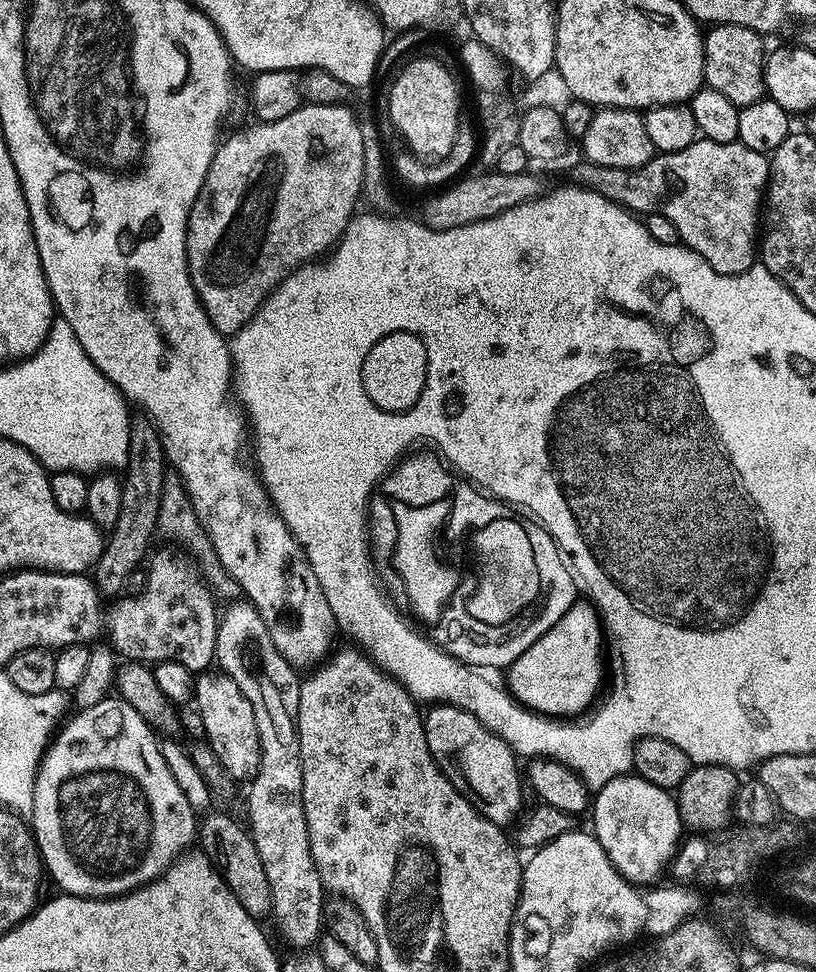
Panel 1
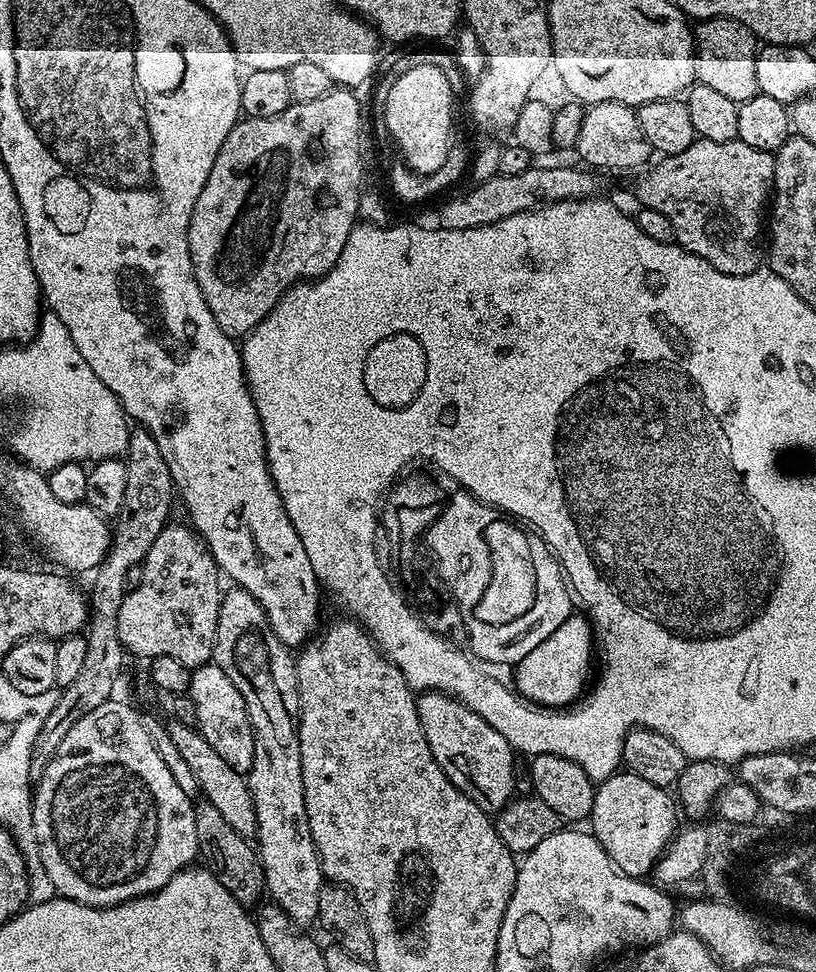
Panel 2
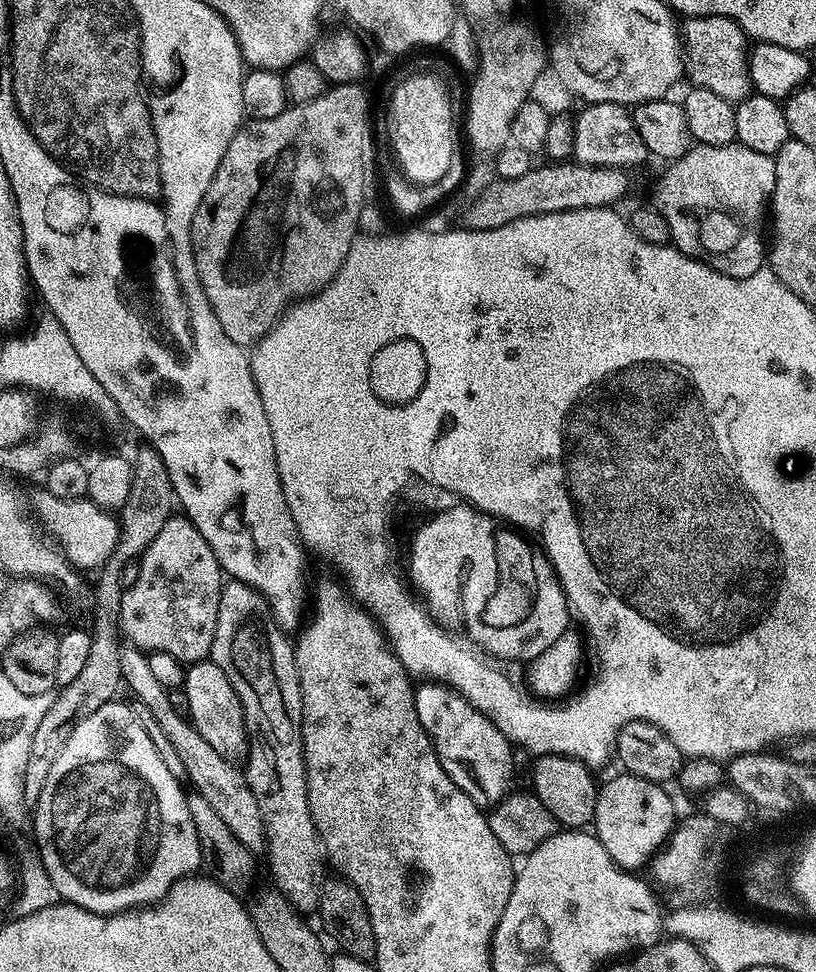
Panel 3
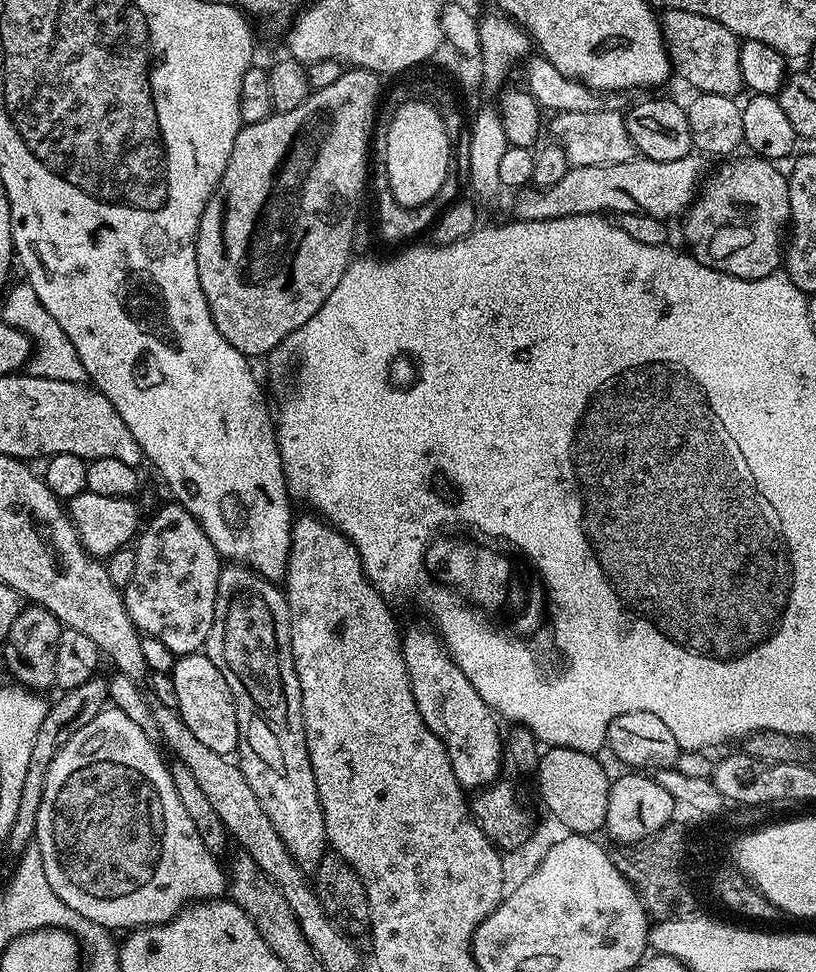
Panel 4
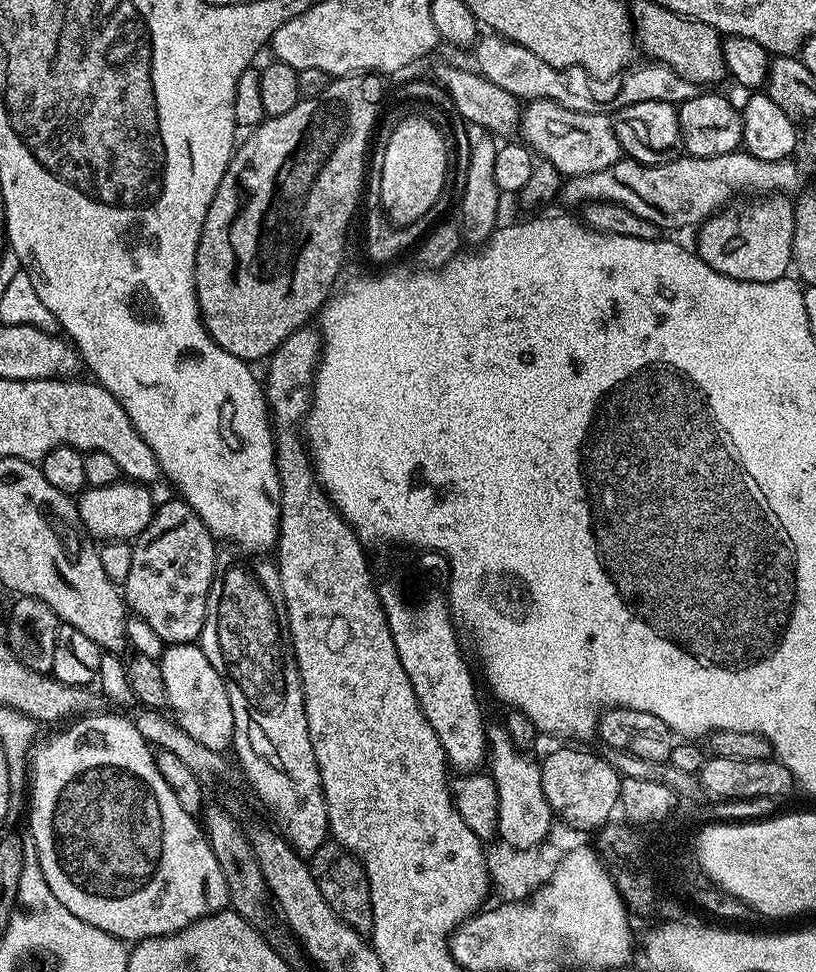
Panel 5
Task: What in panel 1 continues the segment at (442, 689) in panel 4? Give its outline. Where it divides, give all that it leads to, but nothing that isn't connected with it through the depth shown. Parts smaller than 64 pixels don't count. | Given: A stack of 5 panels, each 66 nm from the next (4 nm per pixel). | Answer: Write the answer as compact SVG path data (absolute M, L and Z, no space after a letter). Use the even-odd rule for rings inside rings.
M438 704L427 710L422 716L426 742L442 774L490 822L508 826L512 819L515 821L522 812L519 798L522 768L516 765L518 757L511 746L502 742L498 734L486 730L474 714L458 706Z

